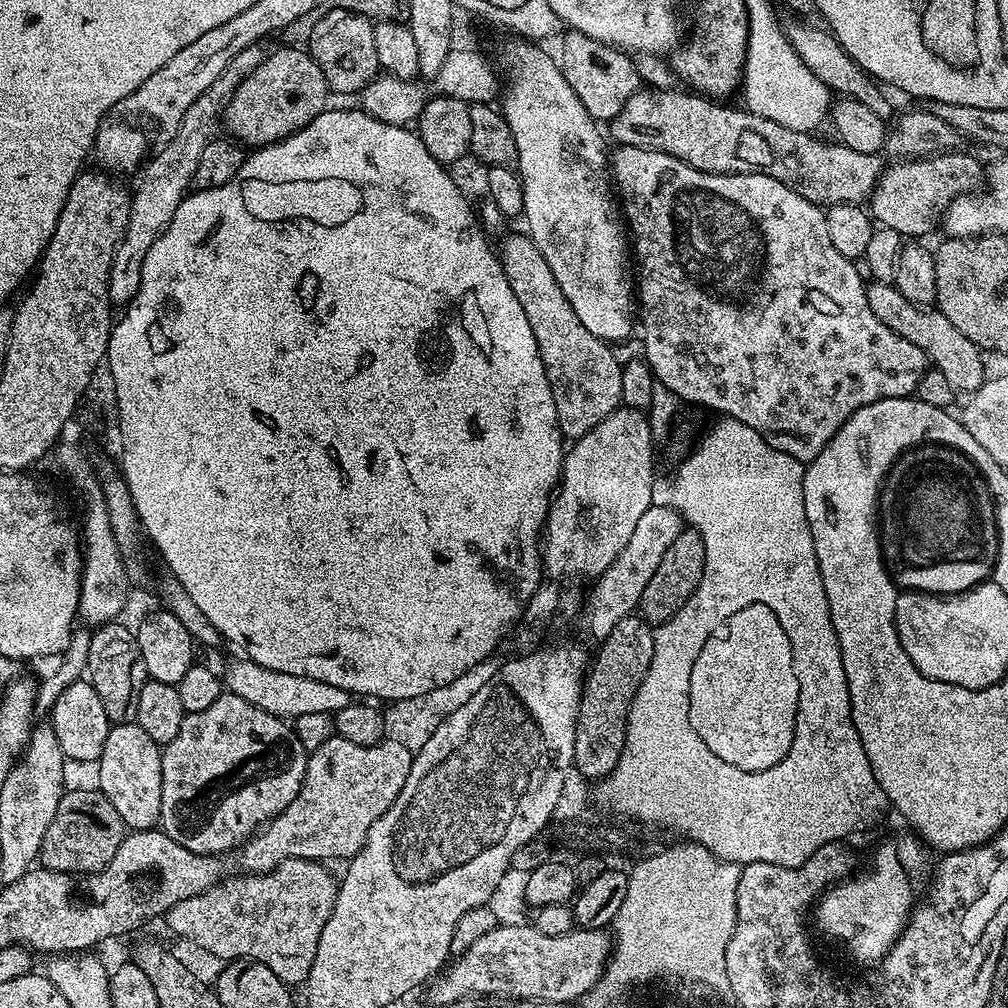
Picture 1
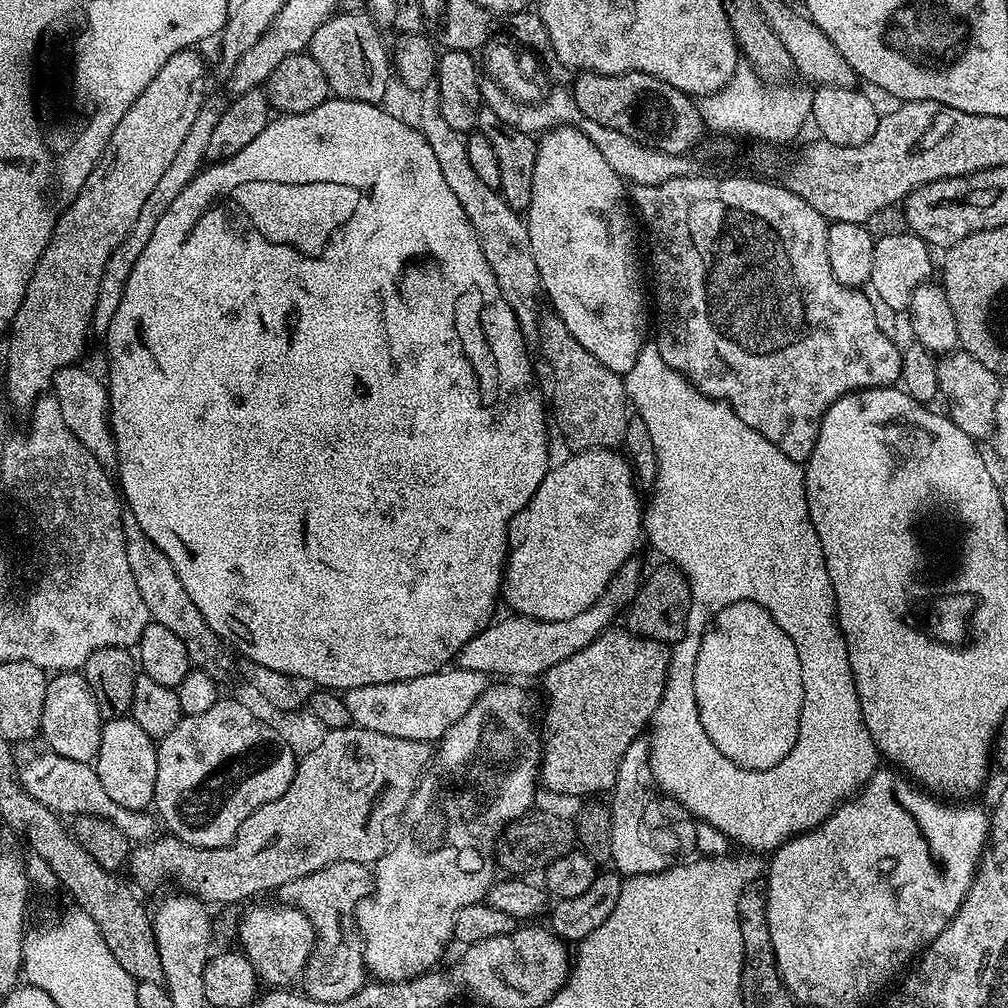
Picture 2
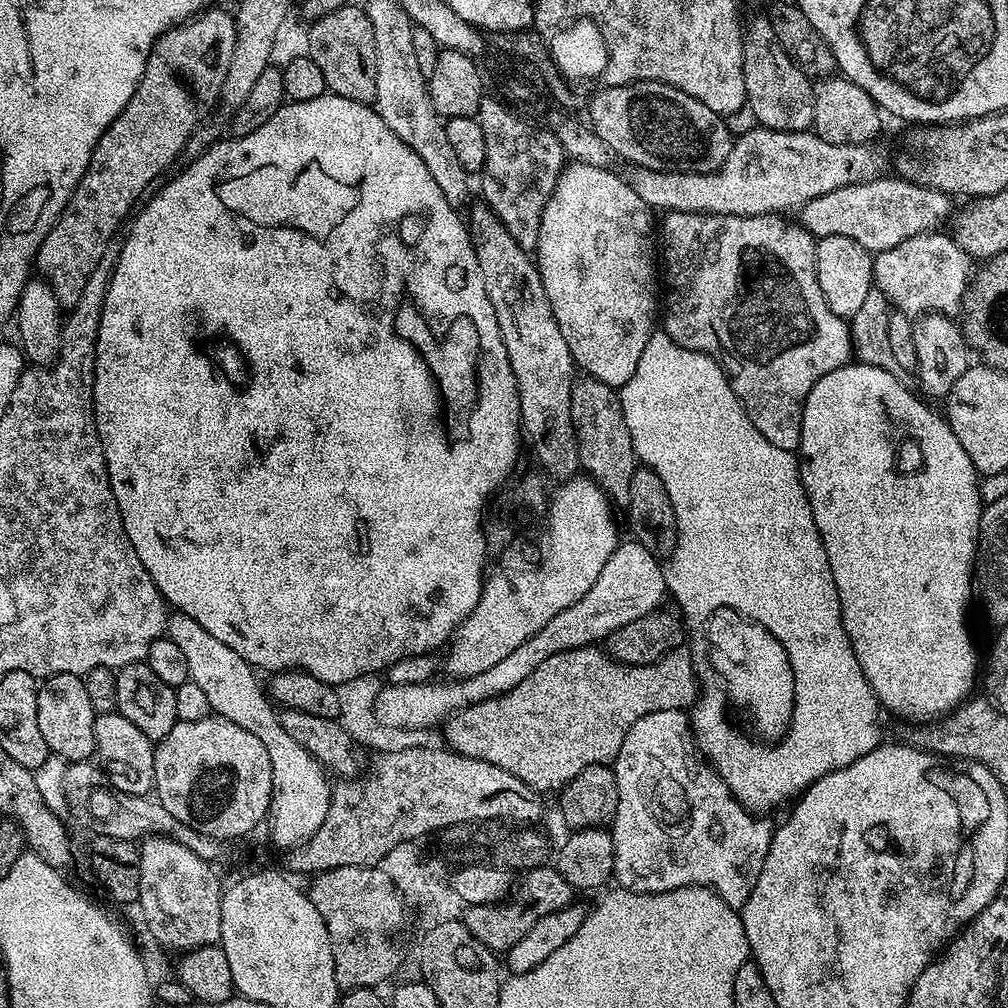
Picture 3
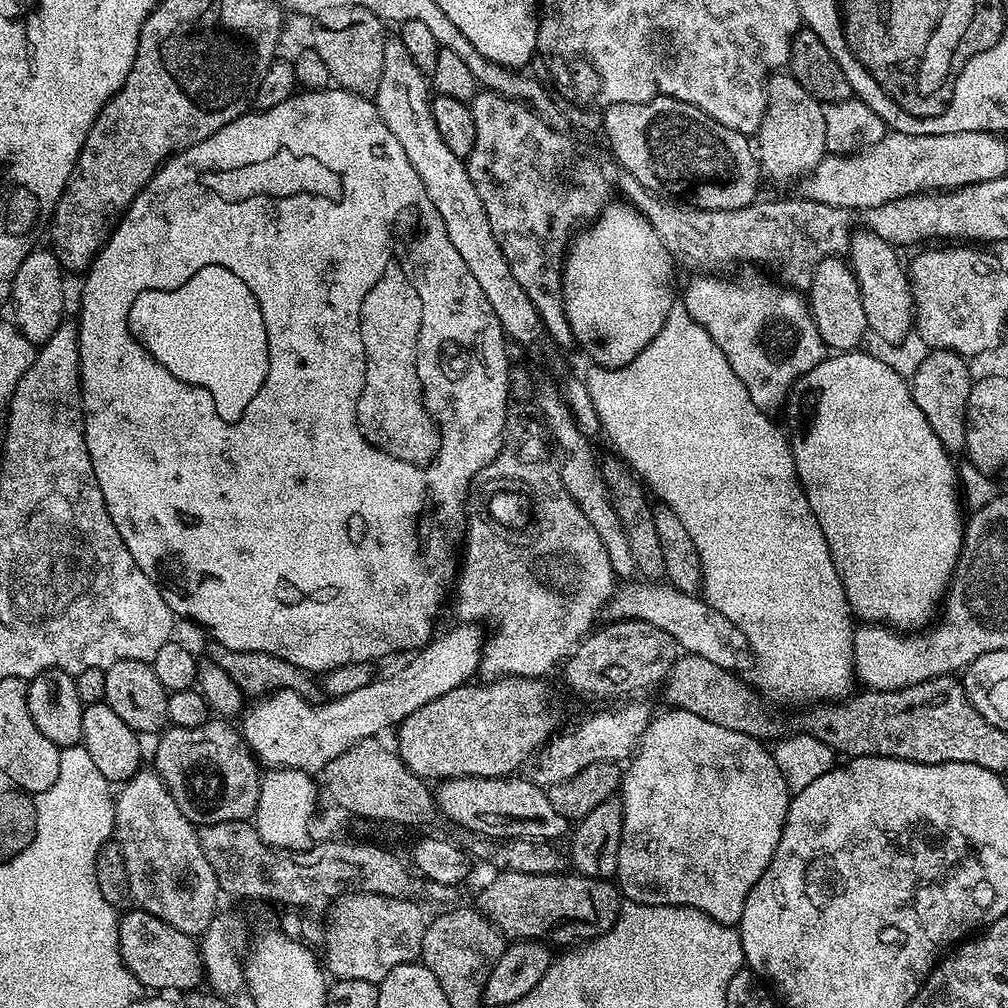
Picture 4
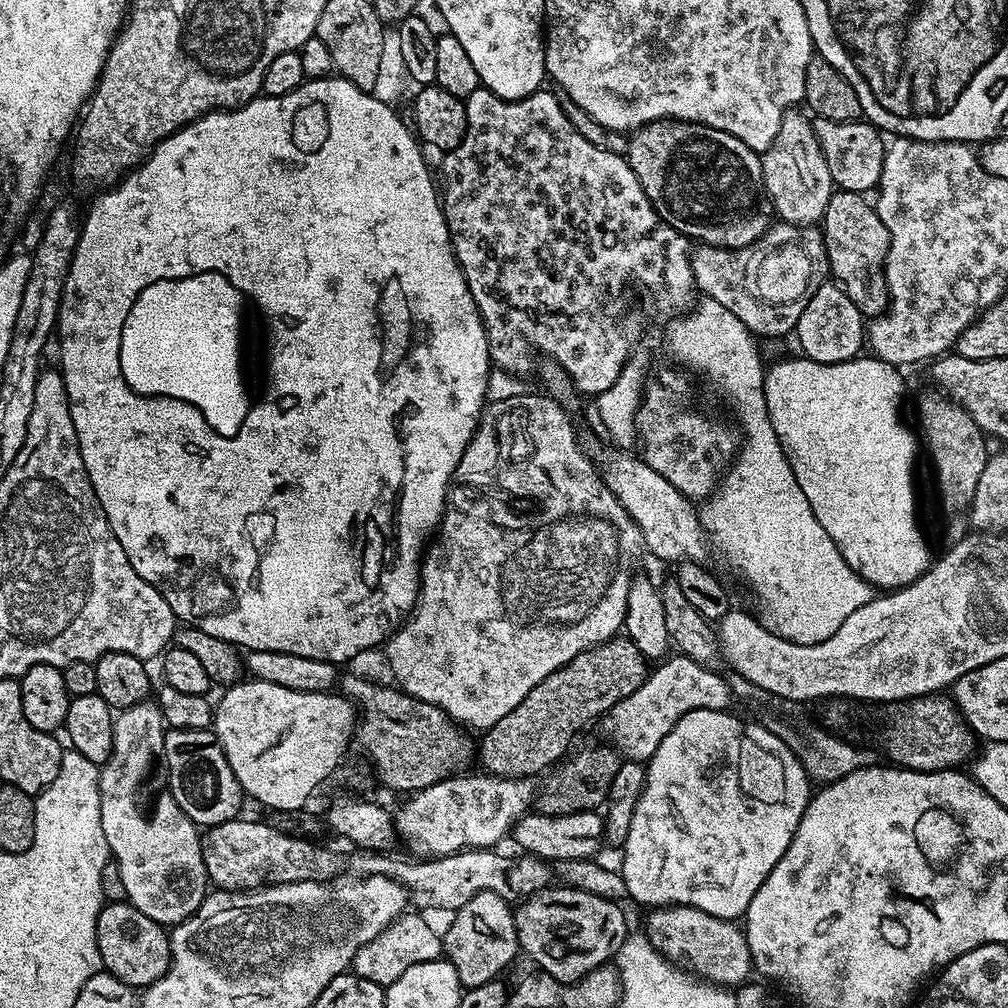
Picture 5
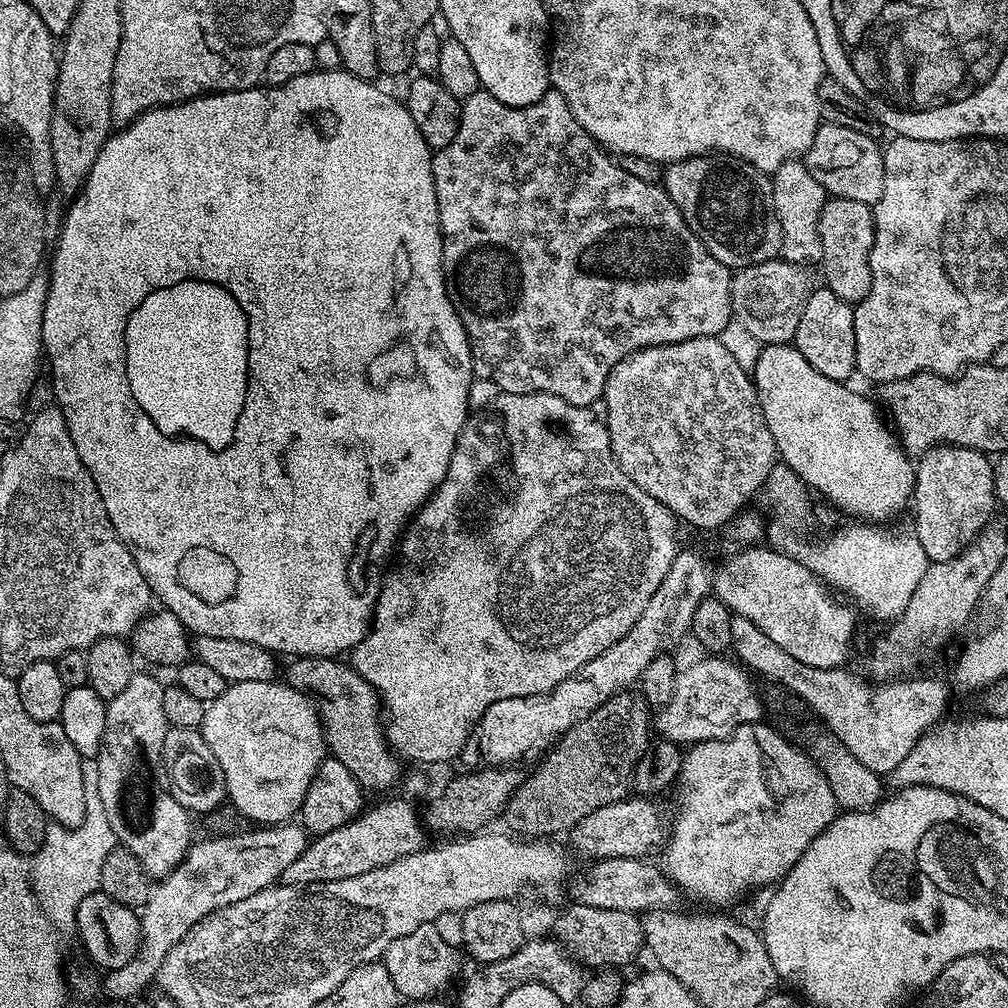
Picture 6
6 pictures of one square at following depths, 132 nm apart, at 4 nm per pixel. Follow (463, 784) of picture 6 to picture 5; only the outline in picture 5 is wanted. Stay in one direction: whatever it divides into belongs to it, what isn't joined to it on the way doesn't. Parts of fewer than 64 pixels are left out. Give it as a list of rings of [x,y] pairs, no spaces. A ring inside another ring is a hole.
[[[617,634],[597,648],[578,654],[578,658],[574,658],[566,666],[554,670],[550,678],[542,678],[542,682],[538,682],[538,686],[534,686],[534,690],[530,690],[530,694],[526,694],[526,698],[522,698],[522,702],[518,702],[518,706],[514,706],[514,710],[506,714],[506,718],[502,718],[481,735],[484,737],[478,740],[478,764],[480,760],[484,767],[481,769],[487,775],[505,776],[511,780],[536,778],[539,772],[547,773],[553,765],[569,755],[573,747],[572,739],[591,720],[599,721],[604,713],[622,702],[622,698],[634,694],[634,690],[638,690],[638,686],[642,686],[642,682],[648,677],[649,671],[650,664],[644,659],[642,650],[638,650],[638,646],[634,646],[634,642],[624,634]]]

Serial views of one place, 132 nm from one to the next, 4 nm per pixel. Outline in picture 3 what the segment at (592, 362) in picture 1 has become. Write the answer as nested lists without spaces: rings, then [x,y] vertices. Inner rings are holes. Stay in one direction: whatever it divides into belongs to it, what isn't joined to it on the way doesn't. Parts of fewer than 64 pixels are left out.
[[[581,375],[572,386],[570,412],[583,471],[596,481],[613,505],[627,506],[630,502],[630,478],[634,478],[638,461],[622,414],[619,391],[606,386],[606,382],[598,382],[593,376]]]

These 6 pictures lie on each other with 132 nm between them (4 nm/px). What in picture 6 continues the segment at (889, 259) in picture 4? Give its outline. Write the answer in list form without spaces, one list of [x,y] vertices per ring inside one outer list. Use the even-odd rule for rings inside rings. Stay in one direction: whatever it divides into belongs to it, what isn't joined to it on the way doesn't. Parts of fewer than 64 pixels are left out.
[[[834,196],[825,199],[822,214],[818,218],[818,234],[822,242],[822,258],[818,264],[824,267],[823,283],[834,294],[838,294],[838,298],[853,306],[870,294],[872,271],[868,255],[876,237],[872,214],[873,209],[869,205]]]

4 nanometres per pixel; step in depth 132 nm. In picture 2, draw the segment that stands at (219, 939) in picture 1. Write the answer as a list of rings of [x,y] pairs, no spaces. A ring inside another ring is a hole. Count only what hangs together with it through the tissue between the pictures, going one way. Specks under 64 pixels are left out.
[[[334,862],[328,868],[306,878],[298,878],[278,890],[283,903],[291,904],[310,918],[316,931],[319,947],[302,973],[303,991],[310,999],[319,1002],[341,1002],[360,990],[369,979],[364,967],[364,941],[359,935],[351,934],[354,928],[356,907],[368,897],[372,890],[372,872],[369,865],[358,862]]]

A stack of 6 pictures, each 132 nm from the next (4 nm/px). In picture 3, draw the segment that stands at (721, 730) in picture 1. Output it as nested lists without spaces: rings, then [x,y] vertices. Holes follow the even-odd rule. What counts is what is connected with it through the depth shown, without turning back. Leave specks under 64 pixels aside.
[[[721,608],[720,622],[706,628],[709,660],[720,677],[729,701],[746,708],[755,728],[768,740],[776,740],[787,732],[792,722],[794,674],[789,655],[777,638],[762,625],[749,620],[739,609]]]

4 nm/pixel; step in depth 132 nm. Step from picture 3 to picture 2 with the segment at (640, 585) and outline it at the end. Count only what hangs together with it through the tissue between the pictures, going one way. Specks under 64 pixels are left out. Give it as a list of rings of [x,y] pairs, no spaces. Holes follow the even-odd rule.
[[[448,666],[422,678],[406,682],[386,682],[374,686],[358,686],[343,693],[351,723],[357,728],[374,730],[377,734],[390,734],[390,738],[410,738],[425,742],[438,742],[458,722],[474,702],[489,687],[487,675],[474,670]]]

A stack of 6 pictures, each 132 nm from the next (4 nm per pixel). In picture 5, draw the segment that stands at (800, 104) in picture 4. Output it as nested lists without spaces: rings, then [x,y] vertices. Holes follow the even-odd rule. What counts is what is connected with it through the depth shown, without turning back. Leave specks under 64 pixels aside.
[[[793,110],[782,118],[782,126],[774,137],[774,142],[770,142],[770,146],[760,156],[762,178],[775,215],[783,223],[816,226],[823,221],[834,185],[830,166],[826,166],[822,146],[812,128],[812,120],[801,112]]]

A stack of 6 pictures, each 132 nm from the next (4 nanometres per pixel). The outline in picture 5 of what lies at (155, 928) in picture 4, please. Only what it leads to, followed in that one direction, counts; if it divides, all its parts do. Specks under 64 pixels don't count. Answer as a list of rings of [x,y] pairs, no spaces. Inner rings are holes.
[[[127,902],[105,903],[98,916],[96,937],[101,965],[133,990],[143,990],[158,982],[172,961],[172,942],[165,925],[146,918],[142,910]]]

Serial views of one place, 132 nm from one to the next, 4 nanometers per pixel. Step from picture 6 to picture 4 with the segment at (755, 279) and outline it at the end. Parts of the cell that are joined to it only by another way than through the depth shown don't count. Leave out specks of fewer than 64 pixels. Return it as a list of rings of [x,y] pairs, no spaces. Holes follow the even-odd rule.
[[[622,172],[619,173],[618,186],[627,203],[631,204],[641,216],[647,218],[650,226],[658,230],[658,238],[662,238],[662,246],[672,255],[673,261],[684,268],[693,268],[696,274],[716,274],[720,268],[728,268],[741,260],[748,264],[777,264],[784,271],[783,279],[789,285],[799,285],[800,275],[804,268],[815,268],[822,258],[835,256],[847,249],[848,242],[852,238],[854,225],[852,225],[853,213],[847,208],[835,208],[826,206],[822,202],[814,202],[803,198],[796,200],[764,200],[755,204],[747,204],[745,208],[738,210],[702,210],[693,208],[687,202],[677,202],[672,198],[665,198],[658,192],[652,192],[646,186],[642,186],[638,178]]]

